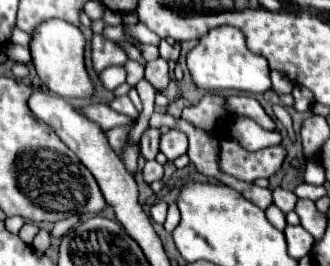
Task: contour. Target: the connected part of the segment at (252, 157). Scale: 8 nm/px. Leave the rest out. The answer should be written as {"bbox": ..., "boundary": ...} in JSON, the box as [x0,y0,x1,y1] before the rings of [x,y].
{"bbox":[221,138,285,182],"boundary":[[[221,138],[221,170],[245,182],[255,178],[269,178],[281,168],[285,148],[271,146],[257,152],[247,152],[235,140]]]}

